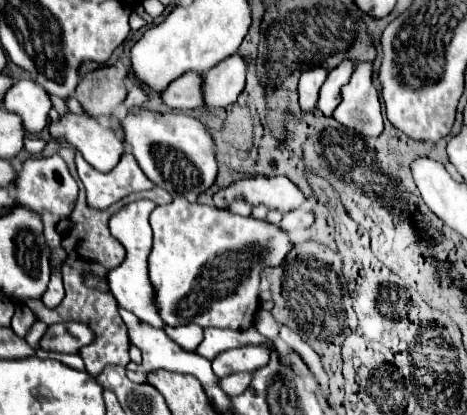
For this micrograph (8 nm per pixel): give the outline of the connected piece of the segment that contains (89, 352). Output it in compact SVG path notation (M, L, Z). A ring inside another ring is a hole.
M154 187L152 191L142 191L142 193L132 193L128 197L124 197L120 203L114 203L110 209L106 211L98 211L86 205L86 193L80 191L80 197L76 201L74 211L70 213L68 221L70 221L70 231L62 237L62 249L66 251L66 259L62 261L60 269L62 269L62 281L64 281L64 289L66 289L66 297L64 301L54 307L48 309L42 299L38 301L22 301L28 309L34 309L36 319L44 321L46 325L50 323L62 323L62 321L78 321L78 323L86 323L92 333L94 333L94 341L86 347L82 347L78 351L78 355L84 359L86 363L86 371L92 377L98 377L102 373L102 369L108 363L118 363L118 365L128 365L130 355L128 355L128 333L126 333L126 325L118 313L118 303L114 301L114 295L110 291L98 291L92 289L88 285L84 285L84 275L92 273L100 279L106 279L106 273L114 267L118 267L124 261L124 247L110 235L108 229L108 221L114 213L118 213L122 207L126 207L132 201L138 199L150 199L156 205L168 205L172 201L170 193L166 193L166 189L162 187Z

